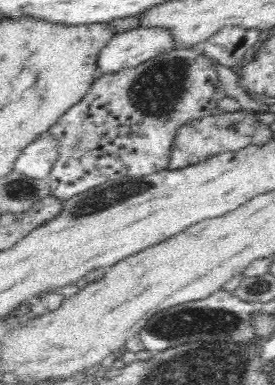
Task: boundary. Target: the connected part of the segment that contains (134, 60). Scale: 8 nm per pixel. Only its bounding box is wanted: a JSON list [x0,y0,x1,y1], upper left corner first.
[98,26,178,74]

